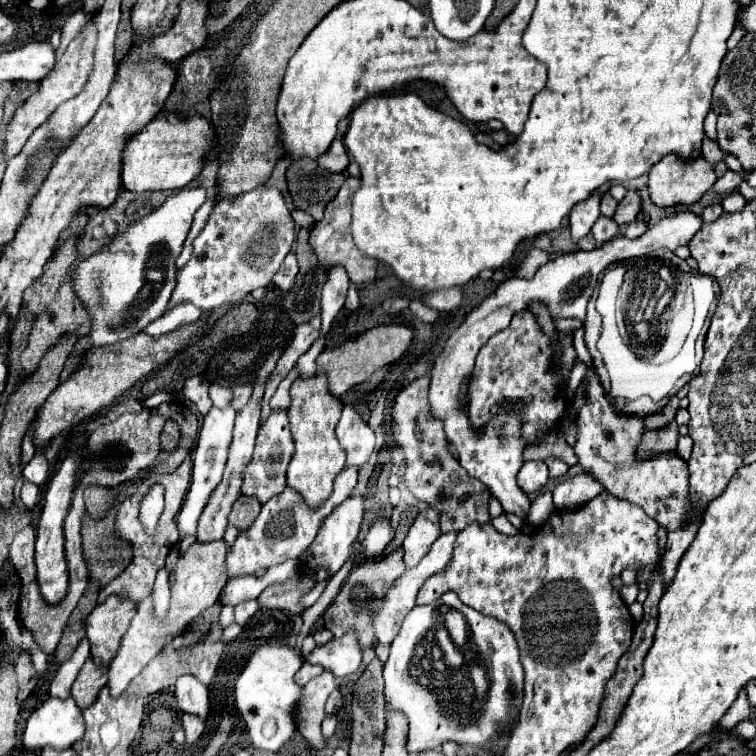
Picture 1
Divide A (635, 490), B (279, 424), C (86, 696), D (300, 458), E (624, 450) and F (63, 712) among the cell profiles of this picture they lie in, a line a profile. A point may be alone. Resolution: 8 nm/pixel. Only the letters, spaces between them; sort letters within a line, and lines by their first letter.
A E
B
C
D
F

